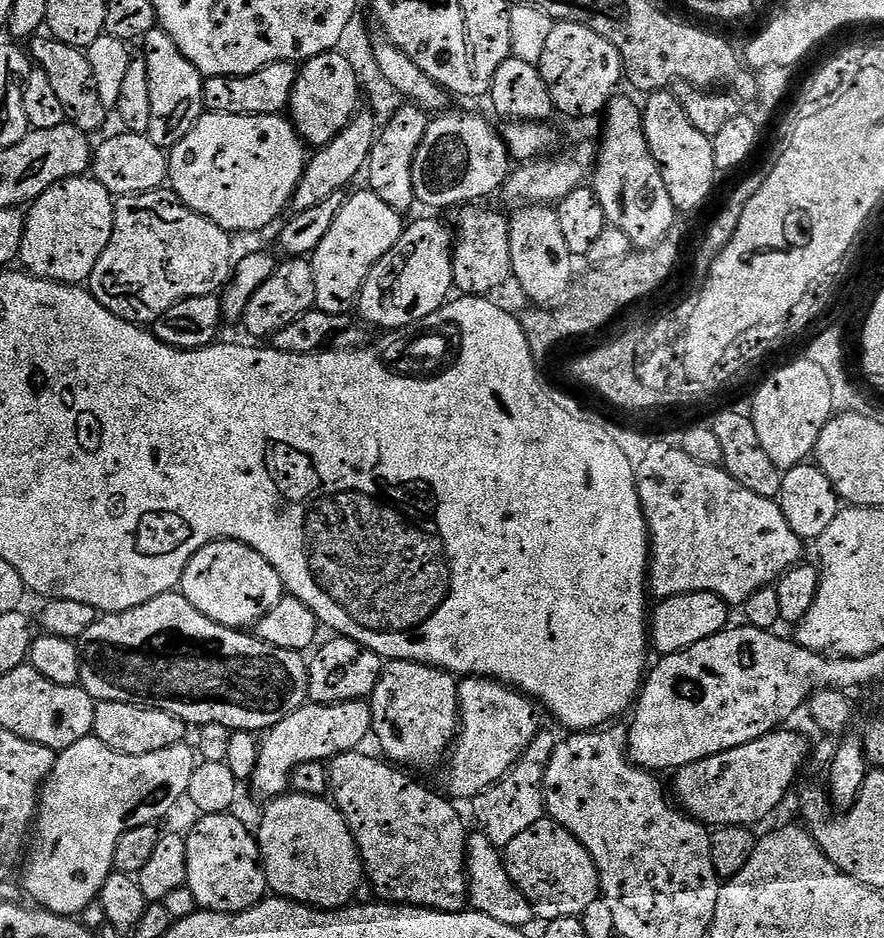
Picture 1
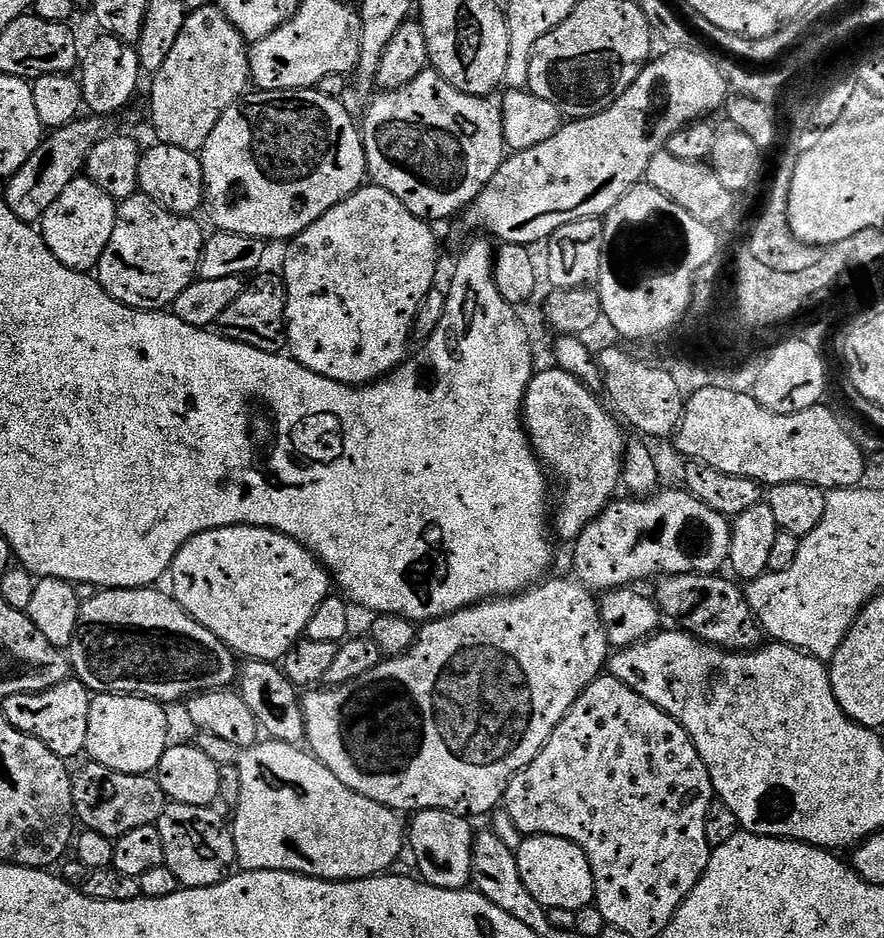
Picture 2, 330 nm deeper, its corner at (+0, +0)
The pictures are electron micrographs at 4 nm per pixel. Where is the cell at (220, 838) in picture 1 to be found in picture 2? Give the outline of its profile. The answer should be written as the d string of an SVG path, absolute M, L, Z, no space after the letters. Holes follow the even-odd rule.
M169 803L164 810L164 817L158 825L162 834L164 861L183 887L209 888L221 884L233 875L237 867L237 837L233 836L231 827L226 820L224 824L216 810L212 806L199 808L173 803Z

